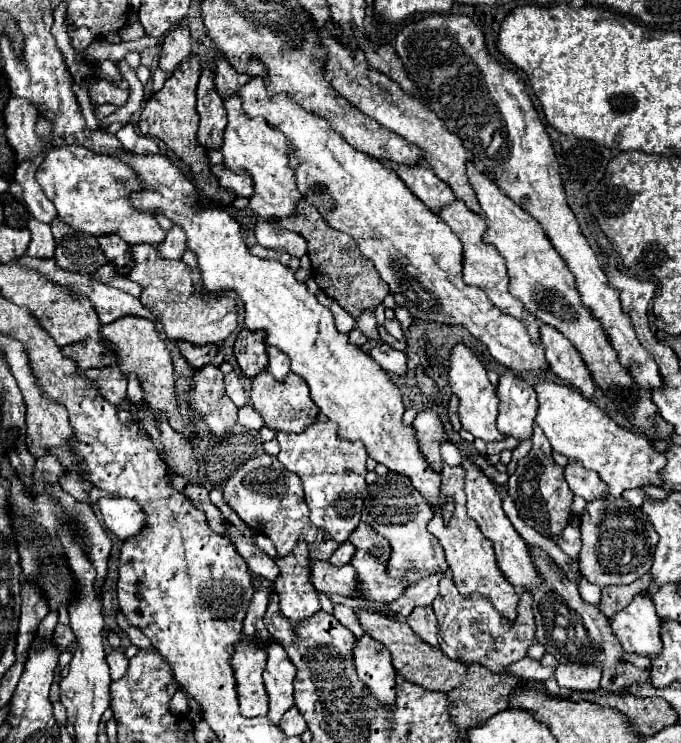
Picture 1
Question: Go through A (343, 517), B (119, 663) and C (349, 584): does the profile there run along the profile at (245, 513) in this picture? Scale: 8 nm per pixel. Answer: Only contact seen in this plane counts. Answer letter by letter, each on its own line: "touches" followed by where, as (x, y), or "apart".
A: touches (305, 500)
B: apart
C: touches (320, 559)

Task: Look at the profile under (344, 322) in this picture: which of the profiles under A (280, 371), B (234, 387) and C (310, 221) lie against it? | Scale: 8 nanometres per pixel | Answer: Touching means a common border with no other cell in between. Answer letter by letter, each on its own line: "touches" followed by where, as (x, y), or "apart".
A: apart
B: apart
C: touches (339, 304)

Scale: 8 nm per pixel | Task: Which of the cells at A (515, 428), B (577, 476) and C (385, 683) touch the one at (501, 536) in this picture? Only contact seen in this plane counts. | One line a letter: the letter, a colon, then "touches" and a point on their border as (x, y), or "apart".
A: apart
B: apart
C: apart

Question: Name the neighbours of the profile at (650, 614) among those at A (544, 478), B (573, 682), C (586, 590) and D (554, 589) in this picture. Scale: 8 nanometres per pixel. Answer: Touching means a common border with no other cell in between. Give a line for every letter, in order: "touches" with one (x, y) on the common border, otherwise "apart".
A: apart
B: apart
C: apart
D: touches (623, 647)

